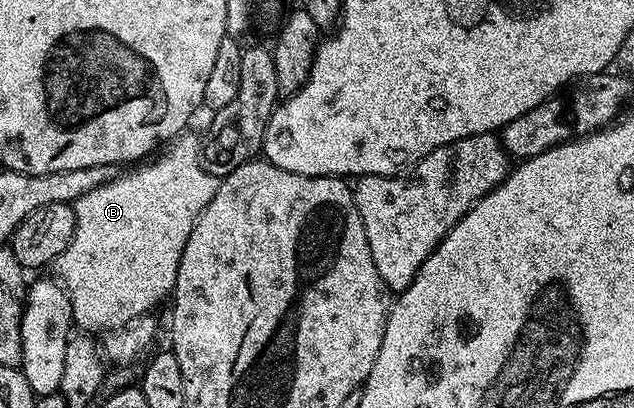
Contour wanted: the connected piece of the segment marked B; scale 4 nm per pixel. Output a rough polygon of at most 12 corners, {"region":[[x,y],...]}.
{"region":[[178,134],[79,196],[57,258],[73,321],[172,295],[219,181]]}

